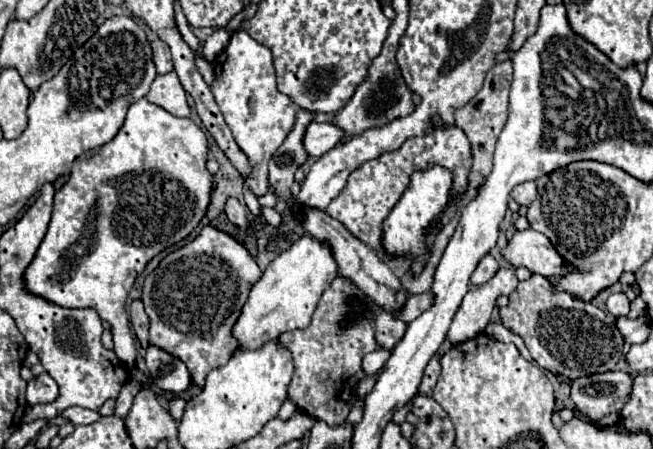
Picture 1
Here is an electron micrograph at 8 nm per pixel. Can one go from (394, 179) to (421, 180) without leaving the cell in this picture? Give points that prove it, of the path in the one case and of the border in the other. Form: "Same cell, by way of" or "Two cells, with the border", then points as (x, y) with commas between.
Two cells, with the border (386, 218), (408, 188), (412, 175), (416, 171), (425, 171), (435, 166), (445, 167), (448, 171), (452, 172), (453, 179), (449, 207)

